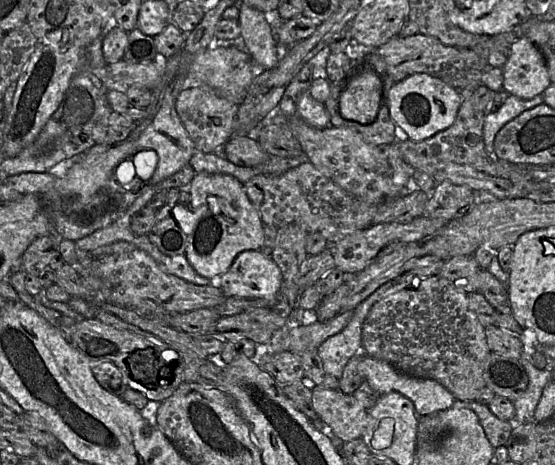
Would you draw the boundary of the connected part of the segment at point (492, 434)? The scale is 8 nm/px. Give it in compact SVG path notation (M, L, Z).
M471 401L468 403L467 407L477 415L492 447L496 449L500 446L506 446L514 427L514 423L511 421L504 421L496 417L490 411L488 405Z

